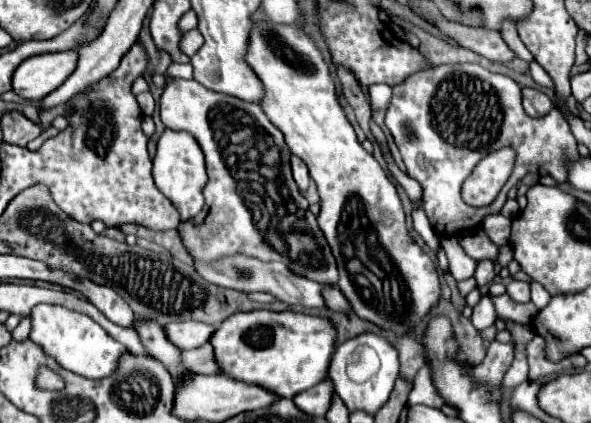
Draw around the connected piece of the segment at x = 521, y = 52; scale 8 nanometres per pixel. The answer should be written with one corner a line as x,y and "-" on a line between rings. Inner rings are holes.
504,21
500,34
509,48
516,54
516,56
524,61
531,63
534,60
533,55
524,46
520,40
515,25
509,21

